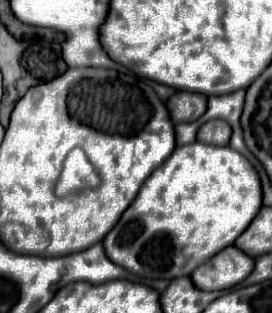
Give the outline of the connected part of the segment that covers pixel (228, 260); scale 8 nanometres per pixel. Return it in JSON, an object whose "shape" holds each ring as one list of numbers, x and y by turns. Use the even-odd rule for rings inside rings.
{"shape":[[234,245,222,249,218,255,202,263,192,275,192,283,202,291,222,291,244,281,254,269,254,259]]}

